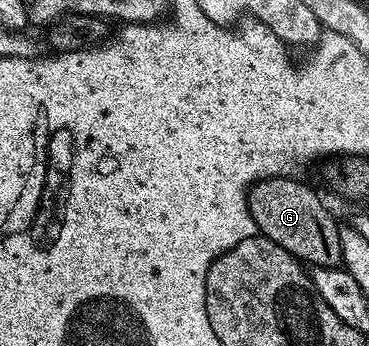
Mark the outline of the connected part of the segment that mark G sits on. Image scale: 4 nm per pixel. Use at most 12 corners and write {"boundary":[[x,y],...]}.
{"boundary":[[270,176],[255,230],[299,262],[342,263],[341,226],[310,186]]}

